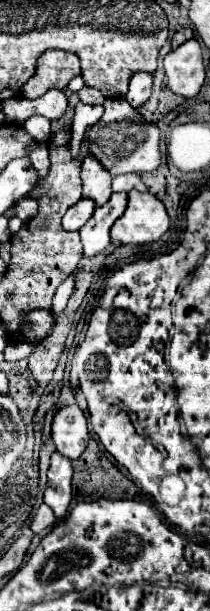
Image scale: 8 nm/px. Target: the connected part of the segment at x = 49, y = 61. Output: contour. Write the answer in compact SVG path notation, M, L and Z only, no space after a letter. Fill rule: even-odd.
M48 50L38 58L36 74L22 86L24 98L36 98L50 88L66 88L66 84L80 76L80 60L76 54L66 50Z

